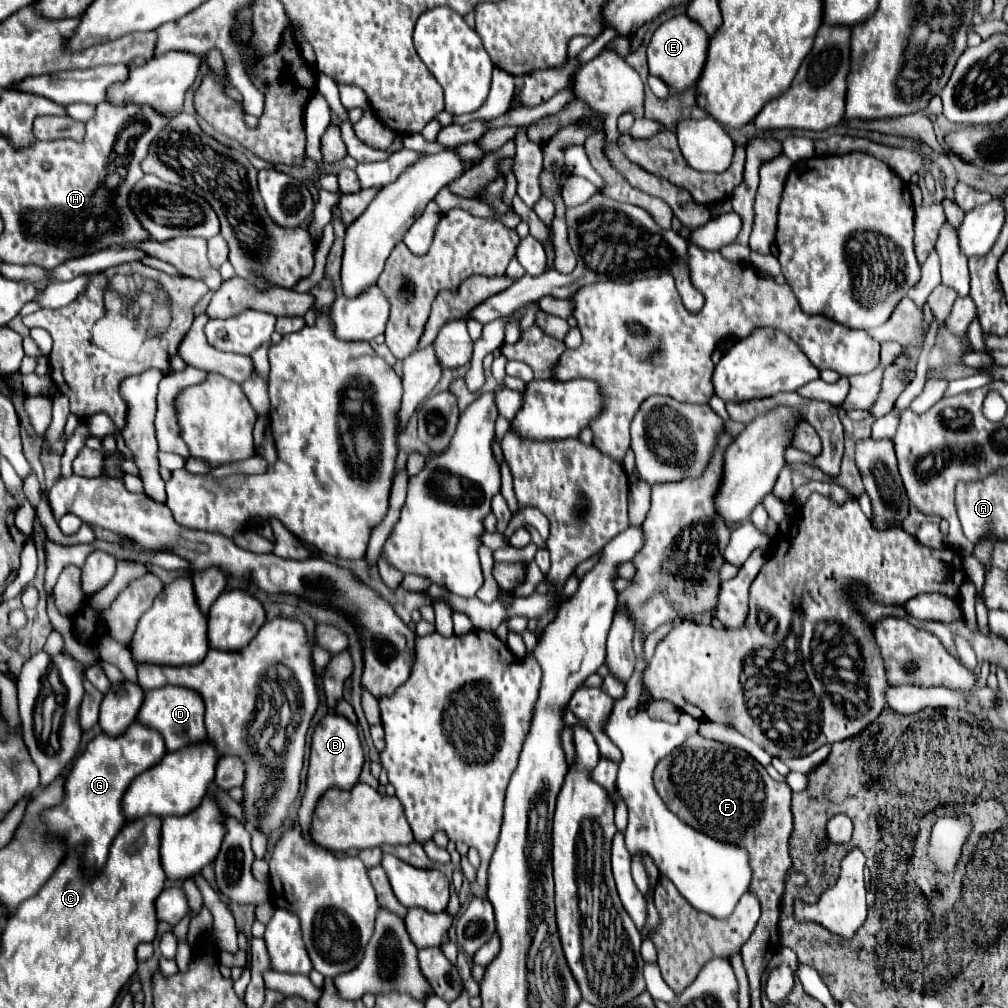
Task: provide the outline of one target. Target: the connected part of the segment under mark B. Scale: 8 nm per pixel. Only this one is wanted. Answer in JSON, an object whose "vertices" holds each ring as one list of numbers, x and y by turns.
{"vertices":[[327,713,319,721,319,725,315,727,313,739,311,739,307,791,305,791,305,797,303,797,303,805,299,809,299,825,301,825,301,833,303,833,305,841,313,843,309,829,311,829,311,817,313,817,313,811,315,811,315,805,317,805,319,797,331,787,351,789,359,781,361,767,363,767,363,749,361,749,357,727,343,715]]}

